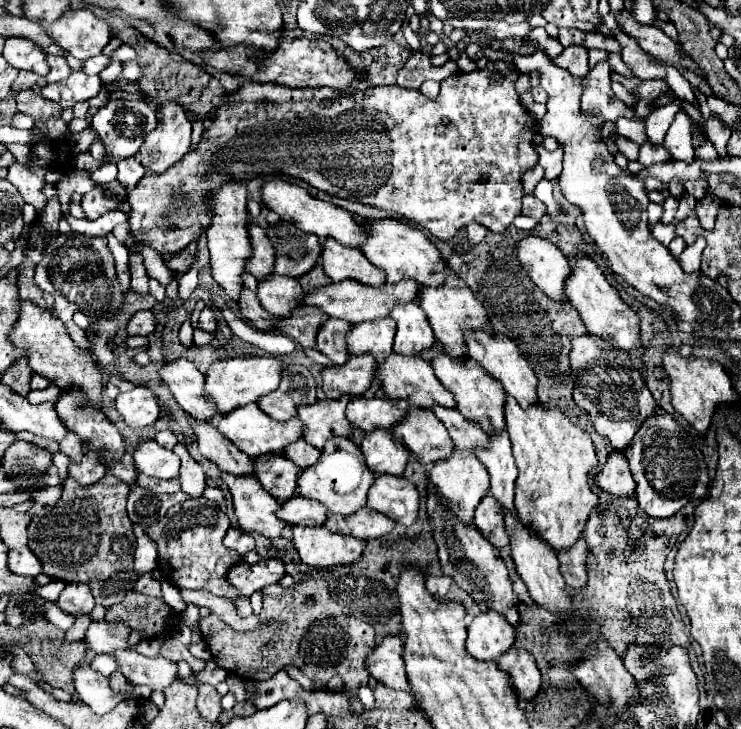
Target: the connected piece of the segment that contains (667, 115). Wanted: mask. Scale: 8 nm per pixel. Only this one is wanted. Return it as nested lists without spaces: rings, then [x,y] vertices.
[[[676,98],[674,102],[670,102],[670,104],[666,104],[666,106],[658,106],[658,108],[646,118],[646,122],[644,122],[644,124],[646,124],[646,134],[648,134],[648,140],[650,140],[652,144],[662,144],[662,140],[664,140],[664,136],[666,136],[666,132],[668,132],[668,126],[672,124],[676,112],[682,108],[684,102],[686,102],[686,100]]]

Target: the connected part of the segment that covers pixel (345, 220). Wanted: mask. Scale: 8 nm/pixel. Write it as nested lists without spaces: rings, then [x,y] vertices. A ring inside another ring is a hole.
[[[270,180],[270,182],[262,184],[262,202],[266,208],[276,212],[282,220],[296,222],[296,228],[310,232],[310,234],[316,234],[320,240],[326,236],[332,236],[334,240],[338,240],[340,244],[350,246],[350,248],[358,248],[362,242],[362,230],[350,212],[346,212],[346,210],[342,210],[330,202],[324,202],[324,200],[310,196],[308,190],[304,190],[292,182]]]

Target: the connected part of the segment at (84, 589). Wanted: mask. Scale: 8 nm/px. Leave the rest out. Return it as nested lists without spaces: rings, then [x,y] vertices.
[[[68,584],[62,592],[60,592],[60,598],[56,600],[58,608],[72,614],[72,616],[78,616],[78,614],[86,614],[86,612],[92,612],[94,608],[94,596],[92,596],[92,590],[88,588],[88,584]]]

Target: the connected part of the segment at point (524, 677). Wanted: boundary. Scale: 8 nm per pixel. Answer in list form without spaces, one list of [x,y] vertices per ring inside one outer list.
[[[512,646],[508,652],[504,652],[504,656],[498,658],[498,666],[510,674],[512,684],[516,686],[516,692],[520,698],[530,700],[538,694],[542,676],[534,662],[532,652],[528,652],[526,648]]]

